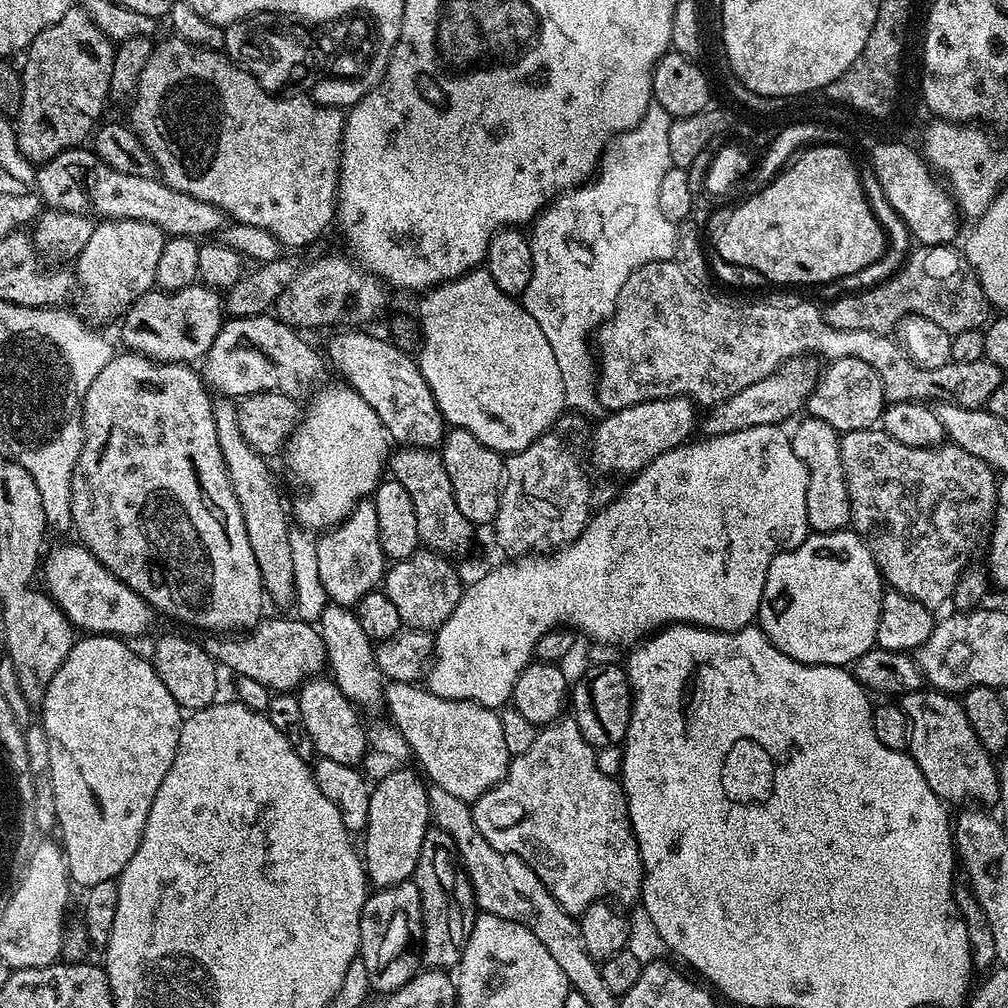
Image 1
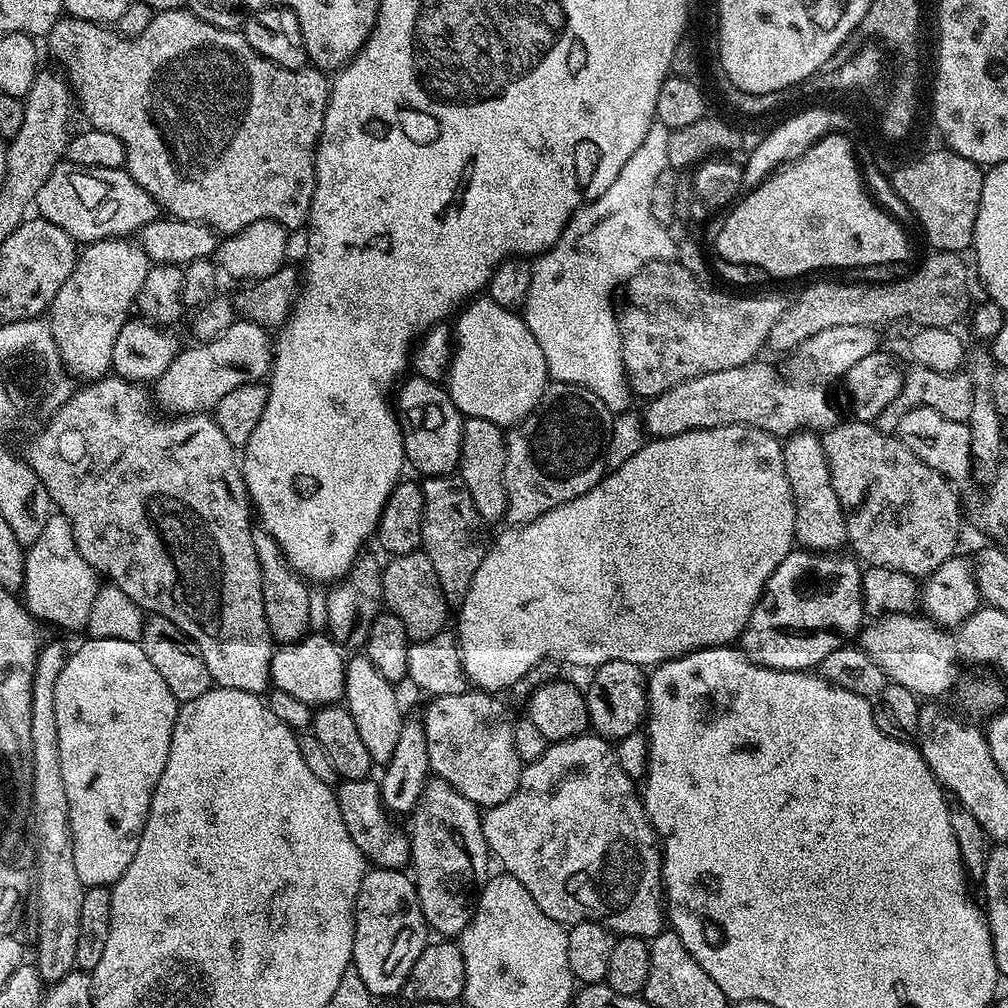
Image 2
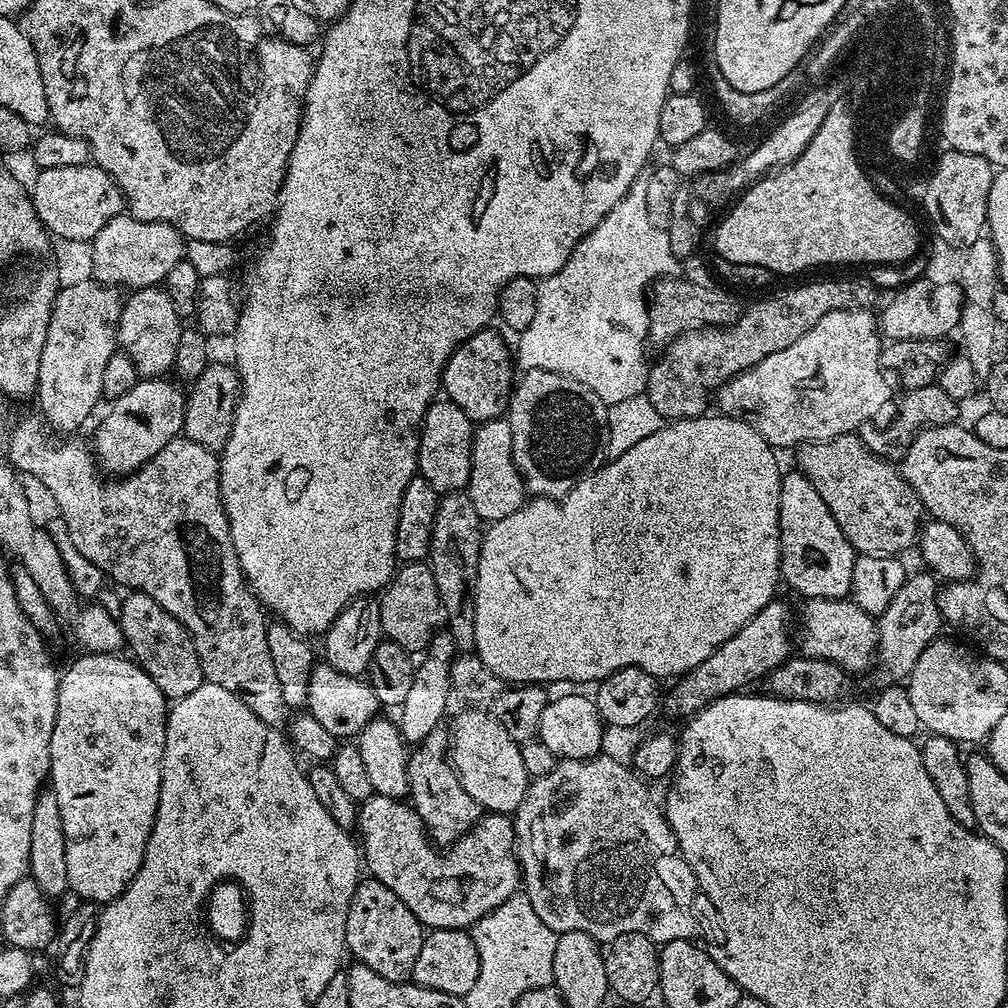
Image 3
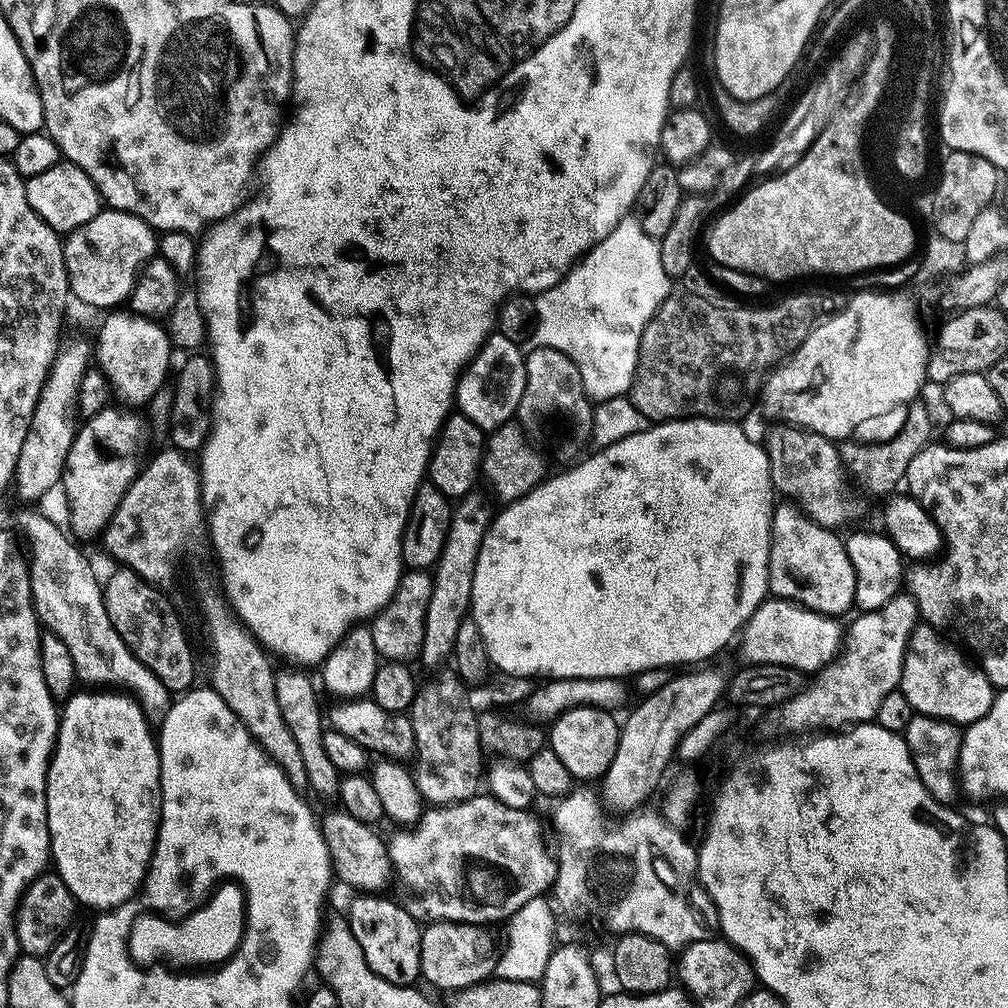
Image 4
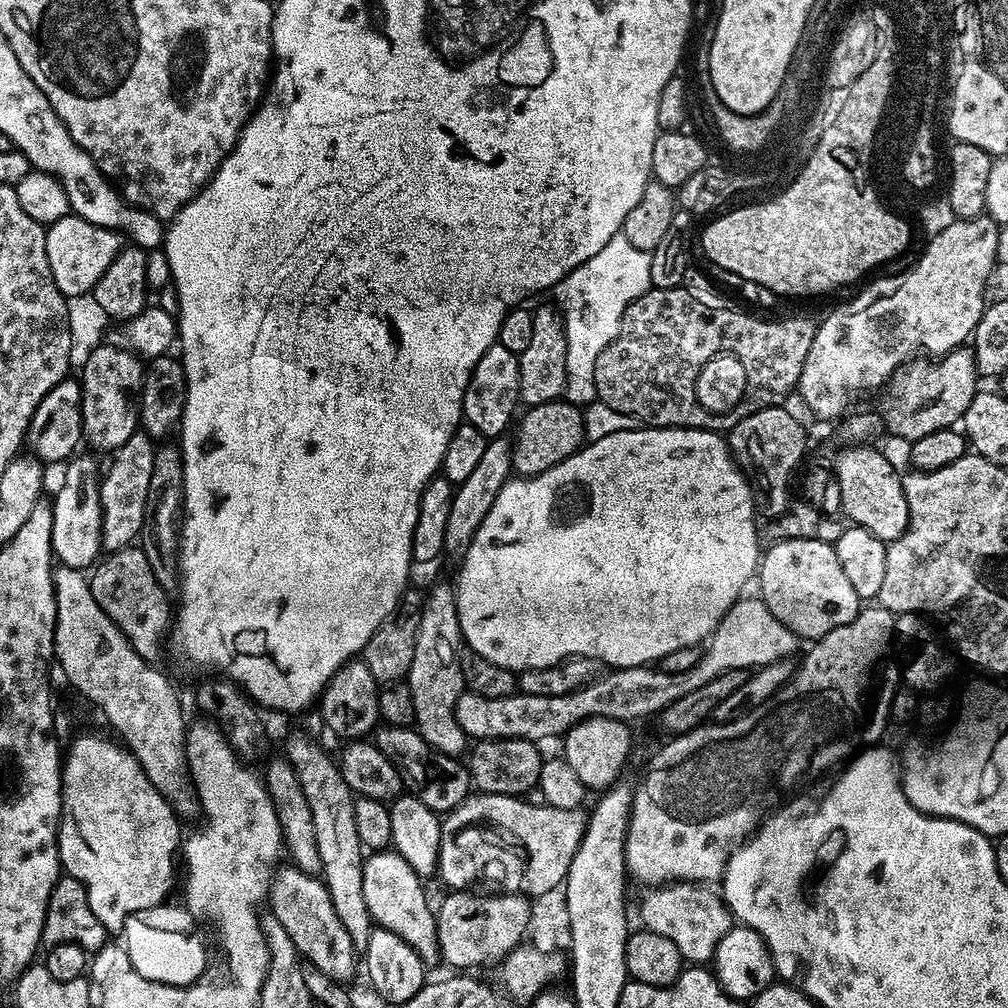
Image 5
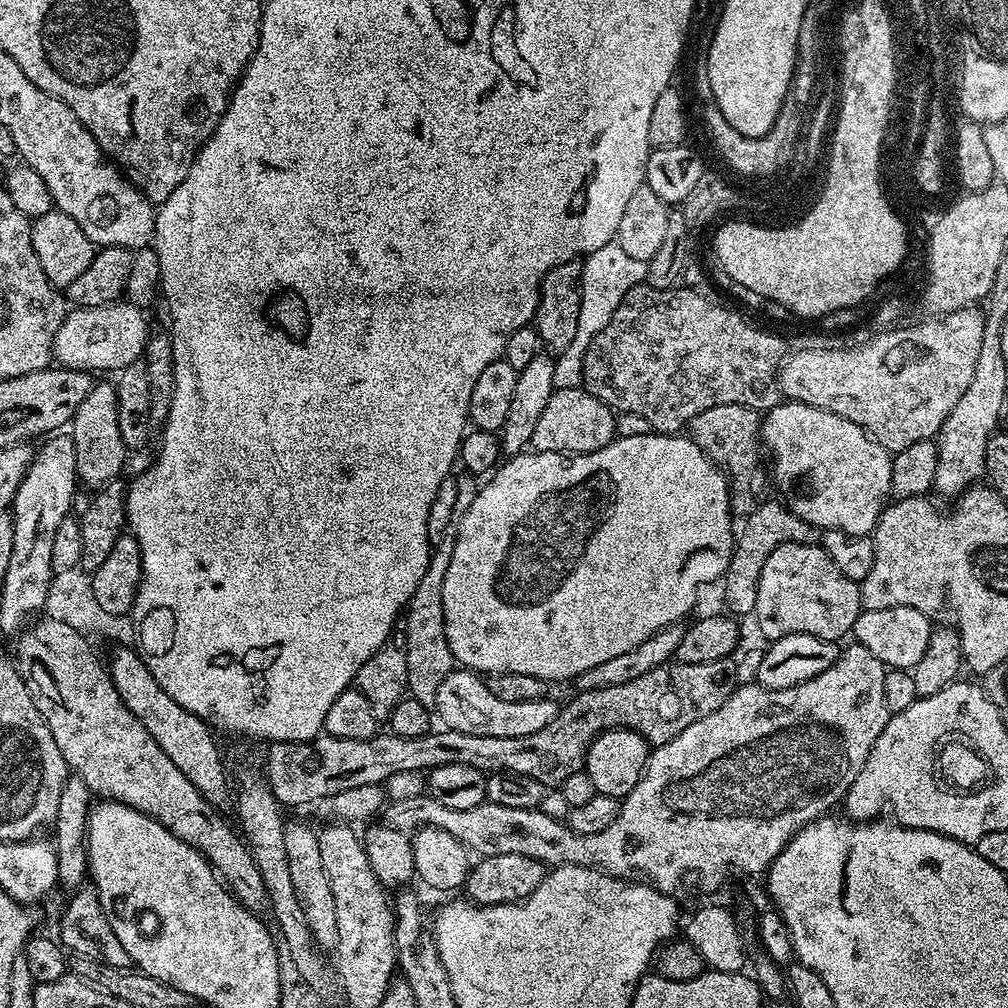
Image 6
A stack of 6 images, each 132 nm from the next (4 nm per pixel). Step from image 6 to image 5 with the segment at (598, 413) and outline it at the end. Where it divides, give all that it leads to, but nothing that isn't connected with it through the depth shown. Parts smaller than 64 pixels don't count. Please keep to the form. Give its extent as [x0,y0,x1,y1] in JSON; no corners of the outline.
[512,398,584,477]

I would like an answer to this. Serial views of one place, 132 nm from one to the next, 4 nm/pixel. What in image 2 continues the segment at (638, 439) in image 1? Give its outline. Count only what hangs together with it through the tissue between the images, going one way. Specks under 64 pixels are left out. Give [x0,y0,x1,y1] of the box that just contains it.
[643,362,837,438]

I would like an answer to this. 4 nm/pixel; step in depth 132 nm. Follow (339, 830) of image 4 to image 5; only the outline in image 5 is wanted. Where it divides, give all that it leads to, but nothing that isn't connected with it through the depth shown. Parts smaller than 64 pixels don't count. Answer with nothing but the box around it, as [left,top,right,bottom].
[362,850,441,965]

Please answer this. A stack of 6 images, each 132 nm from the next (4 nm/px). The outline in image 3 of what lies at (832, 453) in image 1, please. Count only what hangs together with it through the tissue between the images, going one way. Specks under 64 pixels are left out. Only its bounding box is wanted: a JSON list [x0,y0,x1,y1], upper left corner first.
[780,470,857,600]

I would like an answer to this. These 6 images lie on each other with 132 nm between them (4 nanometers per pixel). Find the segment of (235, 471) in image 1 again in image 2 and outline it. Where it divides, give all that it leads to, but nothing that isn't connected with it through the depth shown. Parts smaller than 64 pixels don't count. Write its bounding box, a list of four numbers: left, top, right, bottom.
[252,530,310,645]

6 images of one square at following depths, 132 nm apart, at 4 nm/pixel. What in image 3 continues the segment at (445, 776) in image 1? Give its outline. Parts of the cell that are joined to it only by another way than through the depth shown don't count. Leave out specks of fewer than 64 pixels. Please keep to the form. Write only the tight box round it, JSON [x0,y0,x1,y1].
[449,709,530,815]

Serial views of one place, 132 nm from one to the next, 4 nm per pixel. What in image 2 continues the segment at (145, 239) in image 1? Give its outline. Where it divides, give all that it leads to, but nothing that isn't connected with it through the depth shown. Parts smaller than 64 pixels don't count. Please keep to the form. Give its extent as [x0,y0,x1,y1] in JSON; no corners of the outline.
[48,237,150,382]

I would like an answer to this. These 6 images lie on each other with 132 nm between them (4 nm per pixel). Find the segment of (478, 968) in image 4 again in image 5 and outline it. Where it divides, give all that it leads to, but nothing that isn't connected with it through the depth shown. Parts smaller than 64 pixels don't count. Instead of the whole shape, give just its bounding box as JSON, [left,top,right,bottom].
[435,890,533,970]

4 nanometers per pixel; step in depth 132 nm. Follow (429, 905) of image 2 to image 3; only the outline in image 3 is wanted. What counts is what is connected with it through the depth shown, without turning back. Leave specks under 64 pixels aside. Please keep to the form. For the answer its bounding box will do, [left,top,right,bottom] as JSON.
[408,726,480,846]

